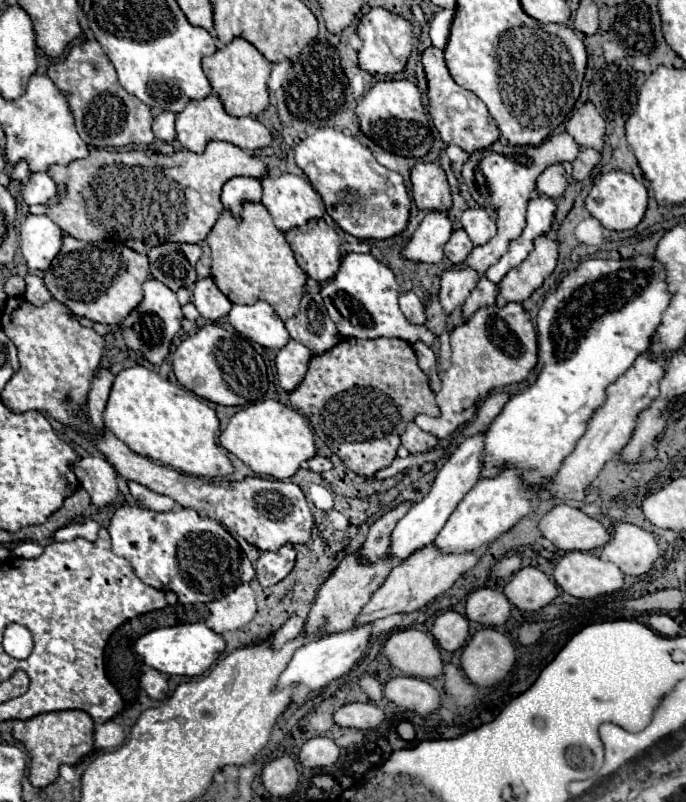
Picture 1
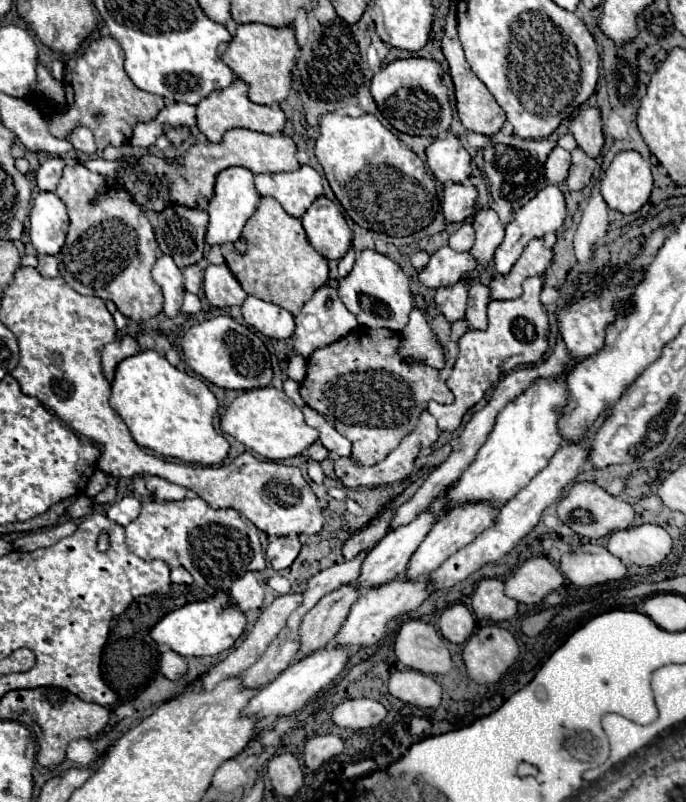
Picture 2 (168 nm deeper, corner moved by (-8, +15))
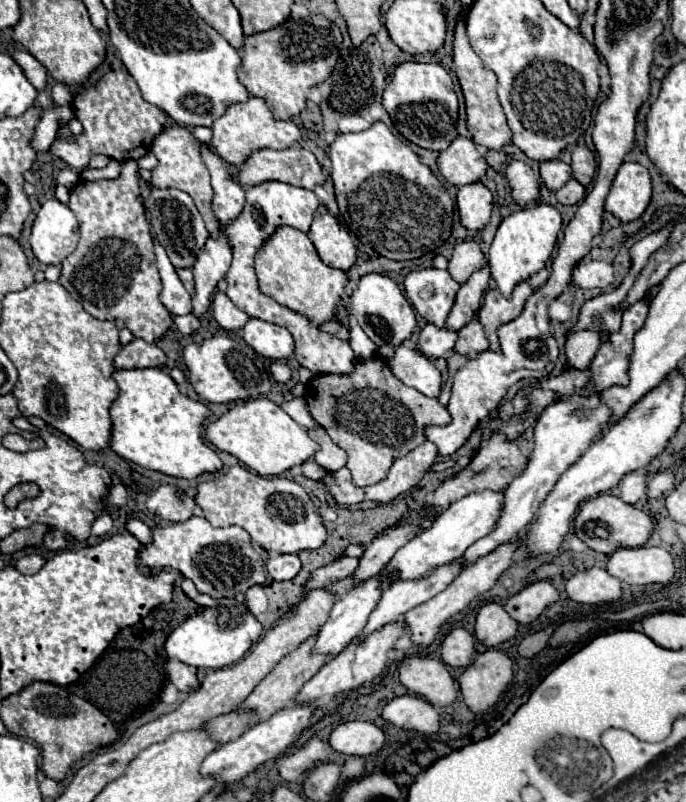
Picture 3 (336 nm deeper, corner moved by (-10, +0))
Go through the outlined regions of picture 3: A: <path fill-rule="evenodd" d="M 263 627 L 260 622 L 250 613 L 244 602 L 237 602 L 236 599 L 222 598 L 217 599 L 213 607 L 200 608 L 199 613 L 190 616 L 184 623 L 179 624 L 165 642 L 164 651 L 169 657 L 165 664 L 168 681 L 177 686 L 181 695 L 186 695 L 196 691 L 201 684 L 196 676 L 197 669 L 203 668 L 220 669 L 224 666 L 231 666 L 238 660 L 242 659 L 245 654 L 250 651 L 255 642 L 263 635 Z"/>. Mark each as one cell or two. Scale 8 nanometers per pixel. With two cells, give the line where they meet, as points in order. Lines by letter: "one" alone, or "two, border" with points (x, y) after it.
A: two, border (169, 659), (179, 659), (196, 669)

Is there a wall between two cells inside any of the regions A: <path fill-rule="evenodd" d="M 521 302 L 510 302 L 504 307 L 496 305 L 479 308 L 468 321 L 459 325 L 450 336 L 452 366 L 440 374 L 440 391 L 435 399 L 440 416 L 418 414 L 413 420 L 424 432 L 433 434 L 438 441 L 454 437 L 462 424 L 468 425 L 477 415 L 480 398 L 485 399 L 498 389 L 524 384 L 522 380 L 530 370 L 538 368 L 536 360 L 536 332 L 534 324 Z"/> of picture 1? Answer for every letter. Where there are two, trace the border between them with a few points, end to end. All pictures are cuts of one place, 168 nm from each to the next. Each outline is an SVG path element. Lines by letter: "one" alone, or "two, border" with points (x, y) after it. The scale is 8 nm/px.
A: one

